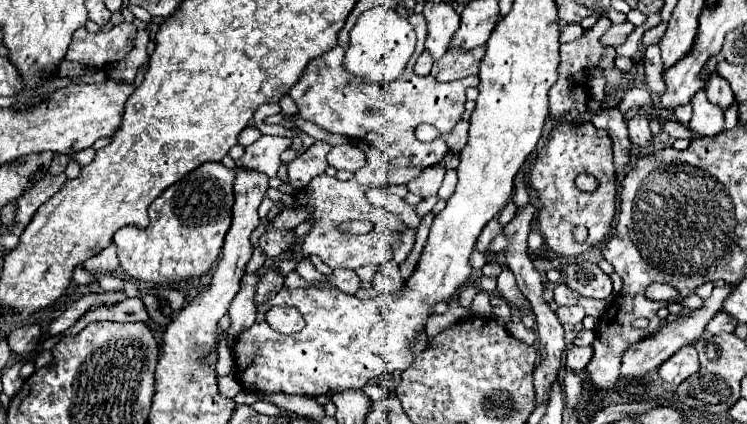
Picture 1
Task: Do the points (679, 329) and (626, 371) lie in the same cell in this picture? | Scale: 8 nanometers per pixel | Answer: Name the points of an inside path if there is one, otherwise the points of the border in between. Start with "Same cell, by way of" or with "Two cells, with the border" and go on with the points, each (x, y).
Same cell, by way of (651, 348)

